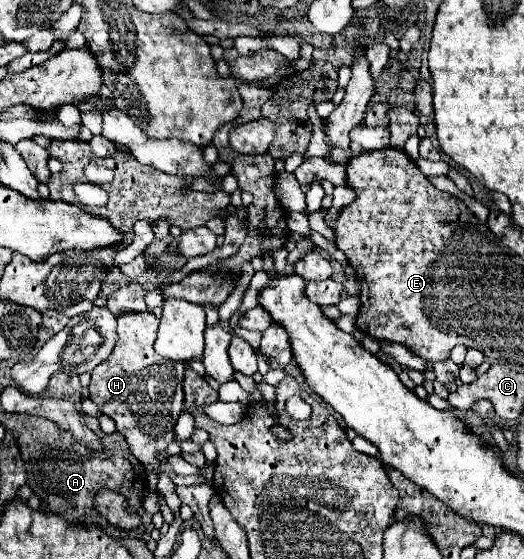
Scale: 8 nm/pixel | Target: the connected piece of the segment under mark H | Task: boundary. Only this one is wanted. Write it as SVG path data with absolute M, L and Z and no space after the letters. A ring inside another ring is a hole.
M126 311L118 315L118 343L112 355L92 371L90 399L102 413L116 421L116 429L126 437L132 455L146 469L162 469L158 455L174 439L174 425L184 411L182 379L184 361L168 361L154 351L158 317L150 311Z

